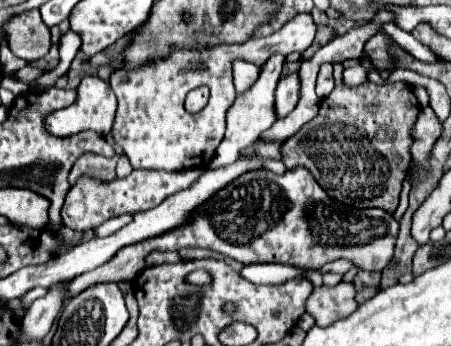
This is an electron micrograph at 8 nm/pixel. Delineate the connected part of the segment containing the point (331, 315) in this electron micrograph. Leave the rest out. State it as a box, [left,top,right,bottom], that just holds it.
[307,282,357,326]

